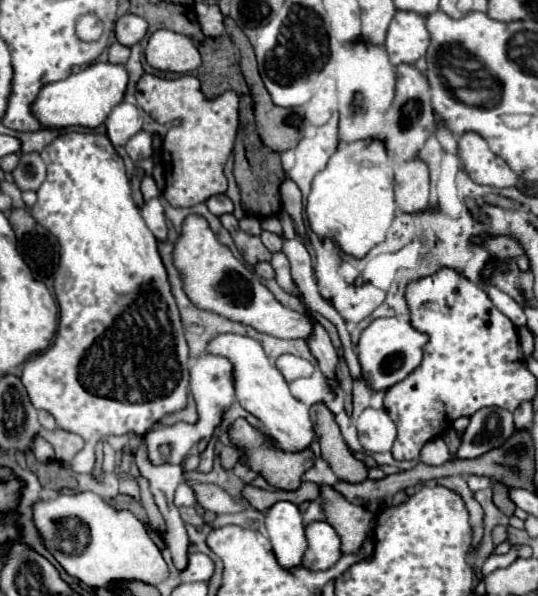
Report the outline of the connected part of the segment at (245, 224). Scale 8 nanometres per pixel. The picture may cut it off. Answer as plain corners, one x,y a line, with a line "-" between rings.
244,216
240,222
240,230
244,230
244,232
248,232
248,234
260,234
262,232
262,228
260,228
260,220
258,218
254,218
254,216

